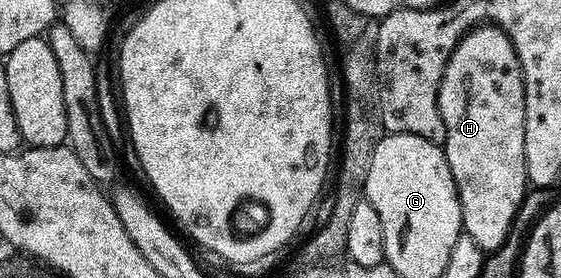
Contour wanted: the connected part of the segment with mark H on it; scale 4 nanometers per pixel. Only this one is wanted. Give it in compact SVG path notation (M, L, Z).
M484 22L471 28L459 37L457 46L451 51L449 62L443 71L441 86L439 87L439 113L445 122L445 138L442 142L443 153L447 156L449 170L453 174L453 182L457 186L457 194L461 202L461 218L463 219L463 232L477 246L481 246L484 254L496 252L499 247L507 241L507 235L511 233L511 224L515 220L519 208L523 204L523 198L529 191L529 181L527 178L527 163L525 162L525 82L521 74L521 62L517 58L517 50L513 42L507 37L506 31L502 27L494 28L494 23Z

